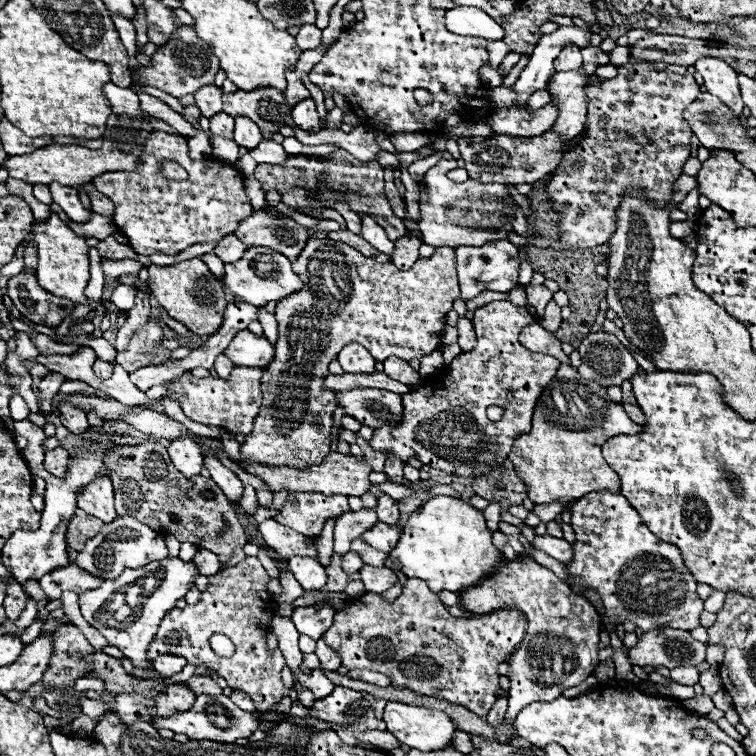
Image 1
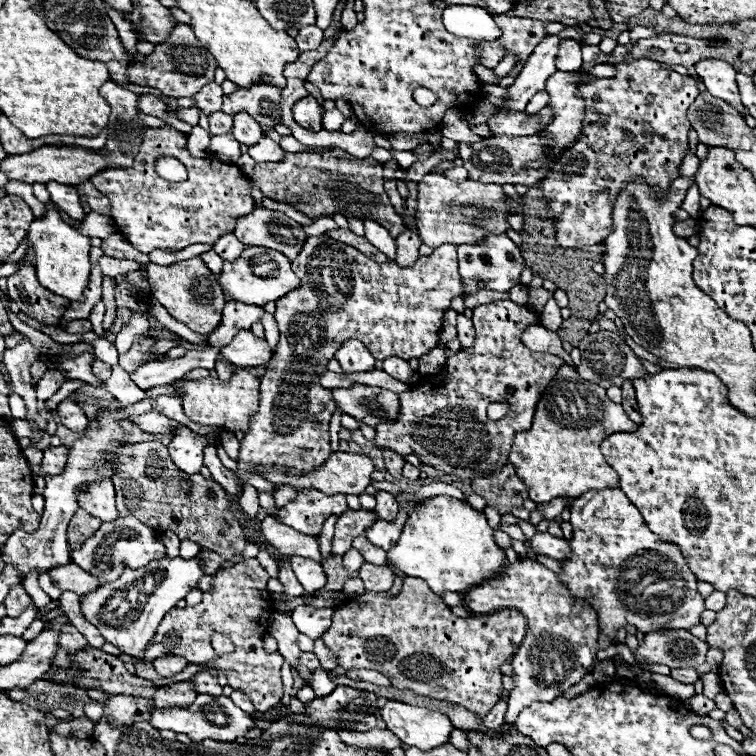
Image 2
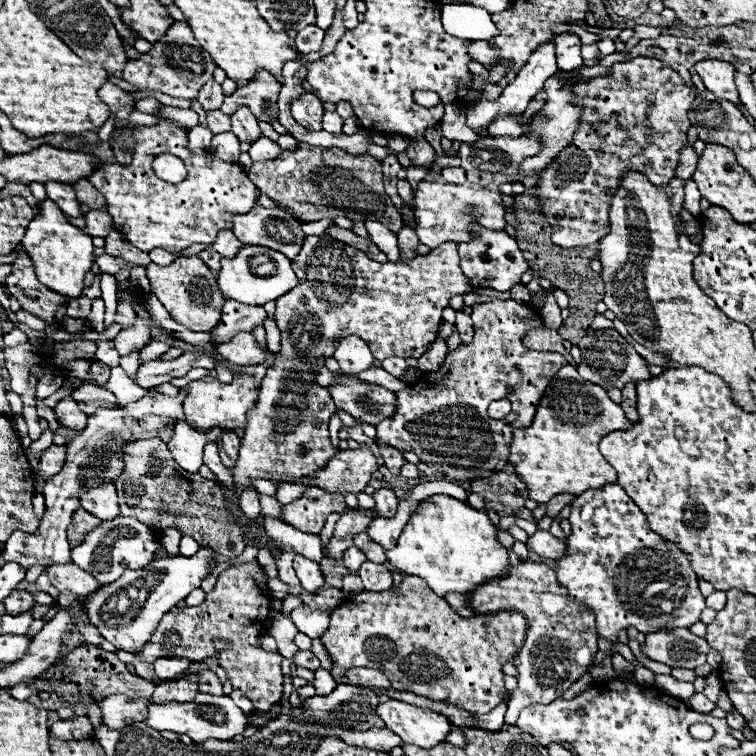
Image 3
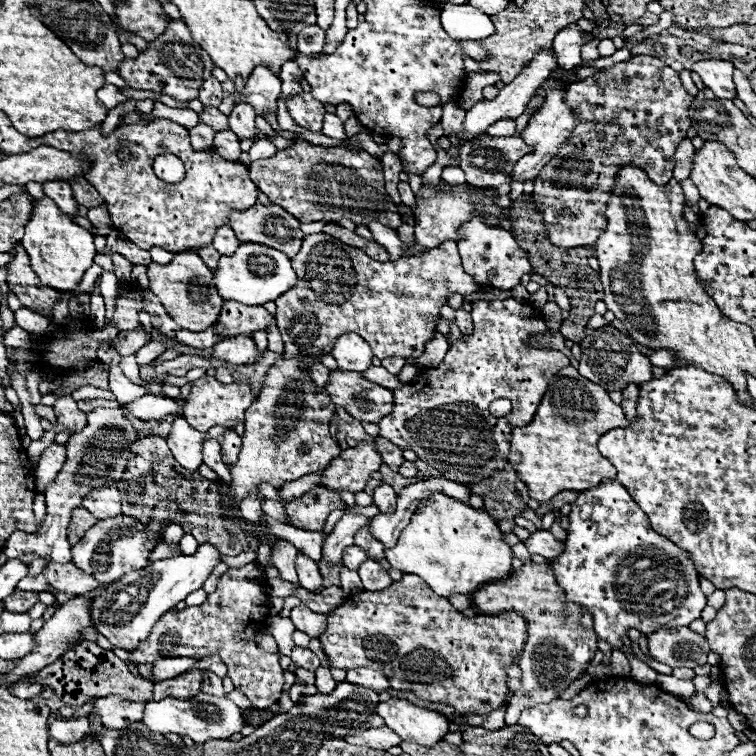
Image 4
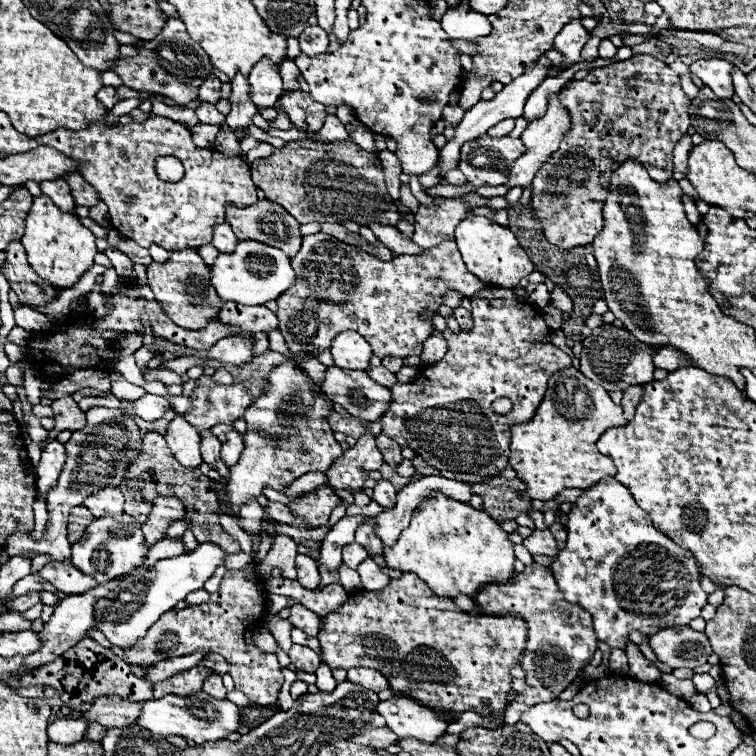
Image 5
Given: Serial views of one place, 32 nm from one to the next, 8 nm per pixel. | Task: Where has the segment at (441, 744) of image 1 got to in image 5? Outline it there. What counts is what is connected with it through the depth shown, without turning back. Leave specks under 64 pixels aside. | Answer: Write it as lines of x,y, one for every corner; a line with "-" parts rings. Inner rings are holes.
390,698
378,702
376,712
386,718
386,726
400,738
416,738
422,744
434,744
446,734
448,722
434,710
418,706
410,698

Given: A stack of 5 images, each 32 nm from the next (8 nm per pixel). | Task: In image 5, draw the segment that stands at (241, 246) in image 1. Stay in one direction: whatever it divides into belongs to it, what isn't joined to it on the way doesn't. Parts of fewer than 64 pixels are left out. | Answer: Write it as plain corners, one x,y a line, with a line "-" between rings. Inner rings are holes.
220,224
214,228
214,238
212,238
214,248
218,248
224,254
232,254
236,244
238,244
238,240
236,240
236,234
232,232
230,224

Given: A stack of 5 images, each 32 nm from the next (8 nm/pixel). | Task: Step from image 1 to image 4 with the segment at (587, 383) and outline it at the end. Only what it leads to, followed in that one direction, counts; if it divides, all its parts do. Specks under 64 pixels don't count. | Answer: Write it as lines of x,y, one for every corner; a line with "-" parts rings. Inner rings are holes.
566,366
550,380
534,420
528,426
512,430
512,448
508,462
518,472
518,478
528,486
530,498
538,502
548,502
552,496
564,490
584,492
600,486
604,480
616,480
616,468
598,452
596,444
600,436
604,436
604,432
610,432
612,428
628,428
628,426
630,422
626,420
624,410
610,400
608,392
602,386
584,380
574,366

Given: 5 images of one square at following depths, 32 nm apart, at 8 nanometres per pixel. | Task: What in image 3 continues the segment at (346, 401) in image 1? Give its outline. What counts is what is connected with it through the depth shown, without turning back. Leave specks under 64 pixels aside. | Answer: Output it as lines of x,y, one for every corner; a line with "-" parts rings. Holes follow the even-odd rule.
348,374
340,376
340,384
330,386
334,404
354,416
358,422
380,424
384,418
396,414
396,394
374,384
366,384
350,378

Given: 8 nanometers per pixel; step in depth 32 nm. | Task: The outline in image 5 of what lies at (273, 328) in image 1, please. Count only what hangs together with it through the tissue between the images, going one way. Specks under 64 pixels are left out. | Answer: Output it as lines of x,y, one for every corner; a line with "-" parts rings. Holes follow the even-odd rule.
272,330
272,332
268,332
268,340
270,340
270,350
276,350
276,352
280,352
280,354
286,354
286,356
290,356
290,352
288,352
288,346
284,344
284,338
282,338
282,334
280,334
278,330

